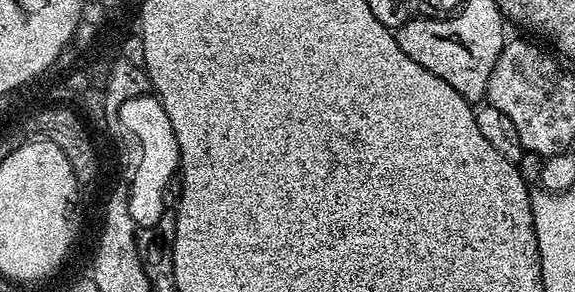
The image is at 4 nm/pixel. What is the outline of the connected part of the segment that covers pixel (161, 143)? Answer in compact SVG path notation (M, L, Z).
M148 93L128 99L118 109L121 130L126 136L135 139L140 151L139 161L130 176L129 215L142 228L153 229L162 219L165 211L163 197L167 183L176 176L179 168L179 146L172 122L165 114L157 95Z

